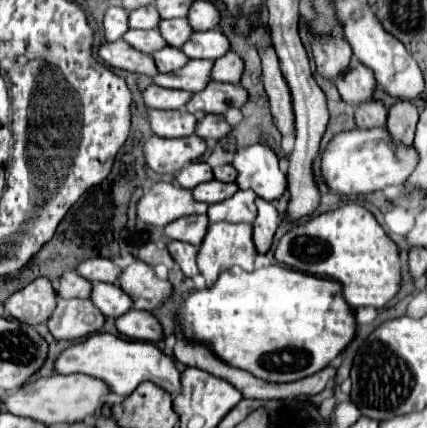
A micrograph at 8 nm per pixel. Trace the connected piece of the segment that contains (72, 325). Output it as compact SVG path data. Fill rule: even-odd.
M58 298L46 324L54 338L80 340L98 332L104 324L104 316L86 298Z

